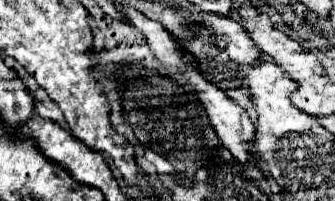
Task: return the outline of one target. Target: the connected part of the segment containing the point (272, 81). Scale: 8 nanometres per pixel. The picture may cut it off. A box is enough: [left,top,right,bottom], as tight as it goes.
[245,60,315,184]

